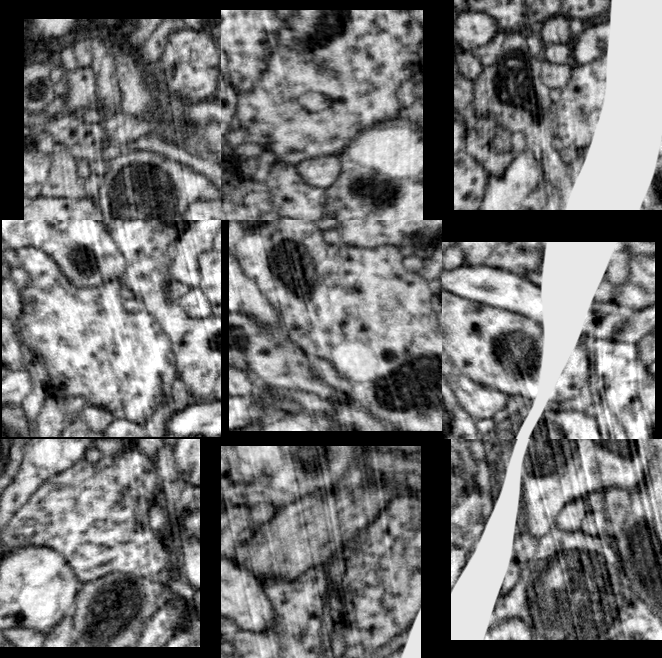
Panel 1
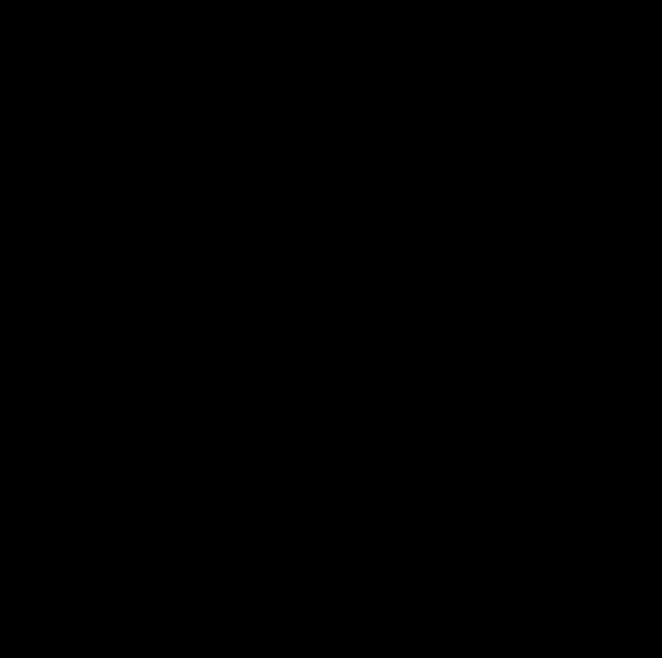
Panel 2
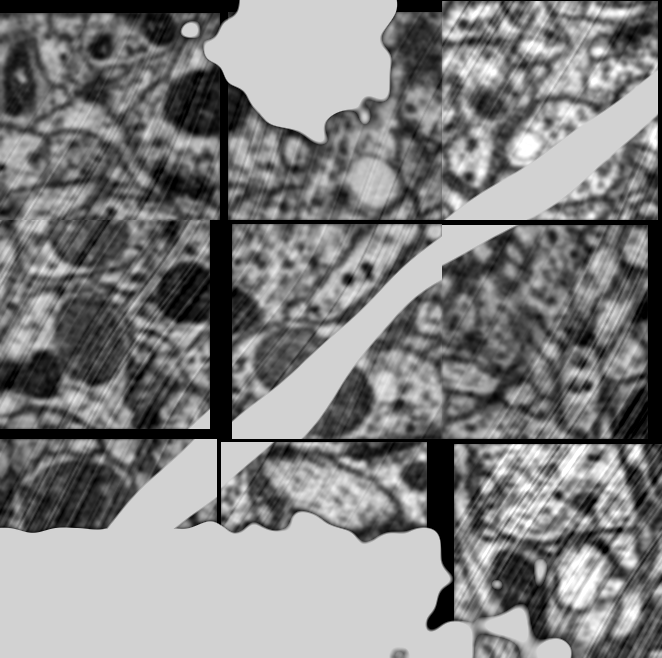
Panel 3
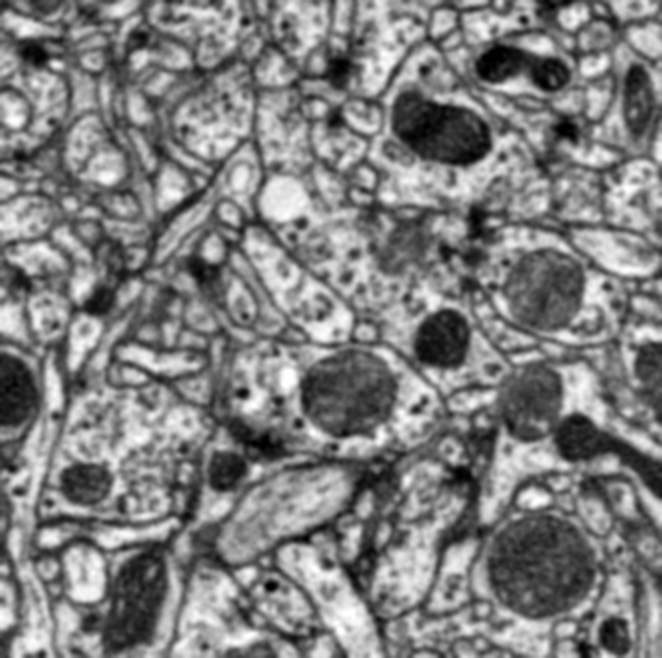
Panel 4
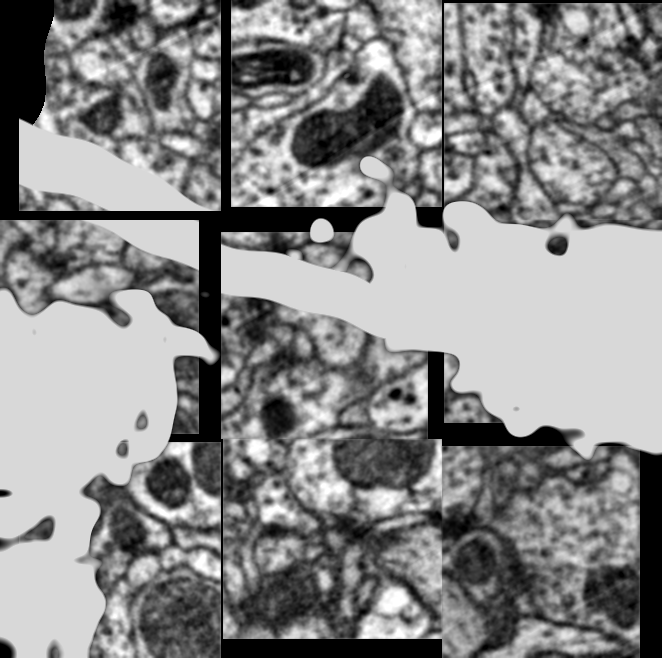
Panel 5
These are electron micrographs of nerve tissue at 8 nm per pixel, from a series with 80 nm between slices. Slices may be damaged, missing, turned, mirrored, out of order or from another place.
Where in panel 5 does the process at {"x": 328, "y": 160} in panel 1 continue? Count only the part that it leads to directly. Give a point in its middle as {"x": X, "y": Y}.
{"x": 429, "y": 130}

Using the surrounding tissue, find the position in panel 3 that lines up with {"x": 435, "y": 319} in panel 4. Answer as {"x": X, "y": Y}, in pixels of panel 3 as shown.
{"x": 202, "y": 274}

